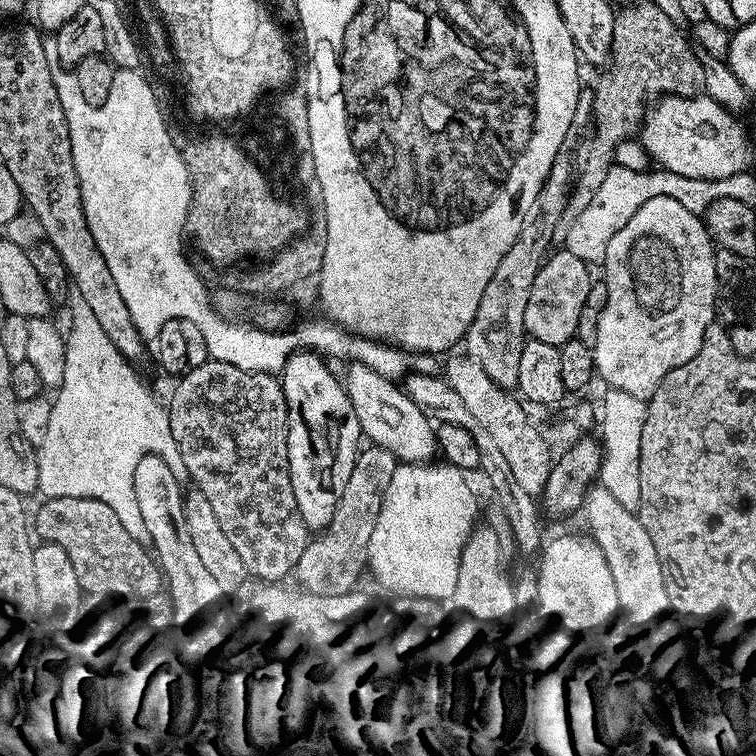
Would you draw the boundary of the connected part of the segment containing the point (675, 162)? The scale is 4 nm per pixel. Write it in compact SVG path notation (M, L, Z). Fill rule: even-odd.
M697 94L694 96L662 96L647 109L638 129L638 139L651 159L665 172L682 174L686 178L721 180L739 172L747 172L752 164L752 140L744 133L737 117L723 108L714 98Z

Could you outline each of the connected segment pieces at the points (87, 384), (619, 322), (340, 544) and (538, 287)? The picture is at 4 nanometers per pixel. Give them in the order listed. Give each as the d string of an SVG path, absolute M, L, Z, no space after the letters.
M72 279L67 282L66 300L64 306L70 309L72 321L66 327L66 335L64 345L66 346L66 374L60 387L55 389L54 399L52 400L52 409L50 410L50 422L46 429L46 438L42 438L42 442L35 445L36 457L38 458L38 489L45 497L65 496L66 498L94 498L98 502L106 502L106 506L110 506L110 510L114 510L114 514L118 514L118 522L122 522L122 526L126 526L127 532L131 534L135 540L141 542L149 539L146 534L146 522L142 522L142 514L138 514L138 501L134 499L134 469L137 468L141 456L157 456L162 458L162 462L166 462L166 466L170 466L170 470L174 472L176 477L187 477L188 471L182 462L182 454L178 450L178 442L174 442L174 434L170 430L170 418L166 414L166 408L163 403L156 401L156 396L150 389L144 385L144 380L135 372L133 361L127 360L126 357L119 352L118 348L110 342L110 337L102 330L101 323L94 318L94 313L90 310L89 303L85 301L77 283Z
M669 196L650 198L650 202L646 202L646 206L641 206L638 214L634 214L634 218L630 218L630 222L626 222L626 226L622 226L622 230L618 230L618 234L614 234L614 238L610 238L610 246L606 246L606 258L602 271L604 271L602 283L608 288L608 297L606 298L606 310L602 310L602 318L598 318L598 338L595 344L591 345L592 357L596 363L596 376L604 379L608 388L626 390L626 394L634 394L634 398L646 402L654 394L654 390L662 382L662 378L666 378L666 374L670 374L670 370L690 362L690 358L694 358L694 354L698 354L706 330L717 319L714 241L709 236L708 229L704 227L703 219L697 213L686 210L686 206L682 206L682 202Z
M375 445L357 453L341 497L334 506L333 517L324 529L309 539L296 563L294 580L303 591L318 597L338 597L355 591L361 574L367 569L368 544L380 513L383 491L393 477L397 463L392 453Z
M566 250L559 251L553 251L545 259L538 270L538 278L534 278L534 286L530 286L530 302L526 302L524 323L524 331L531 339L557 346L575 337L582 305L594 282L590 277L591 269L582 262L582 258L574 258L574 254Z

